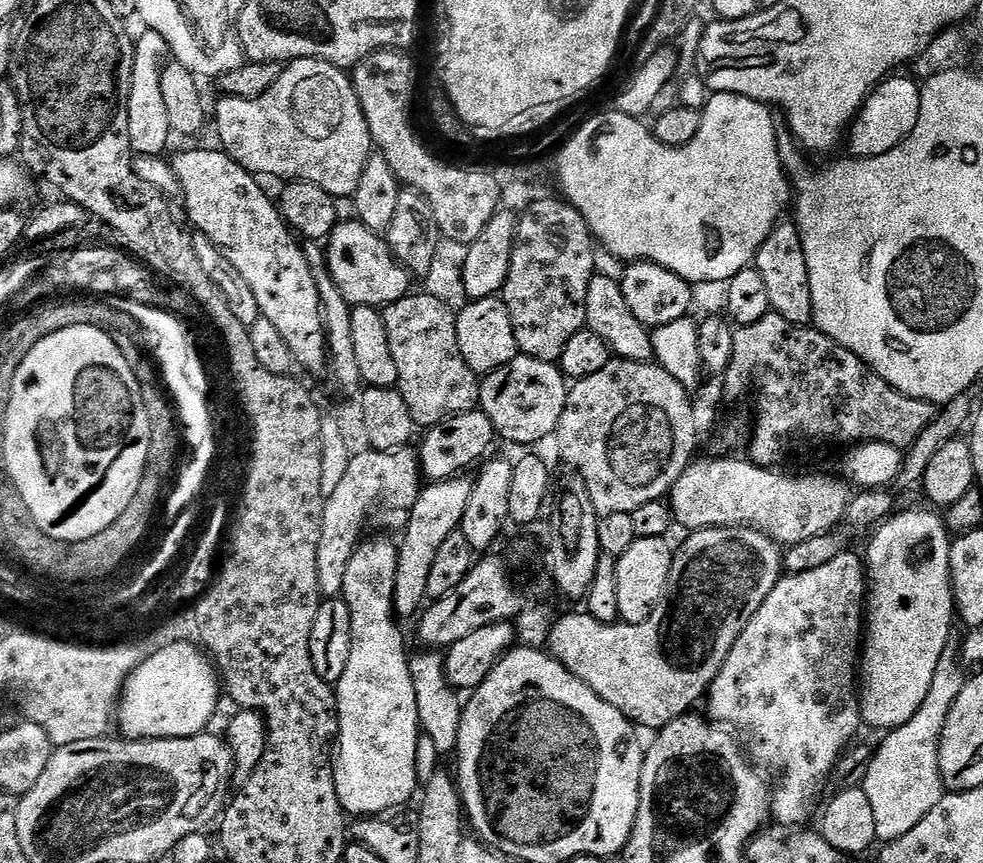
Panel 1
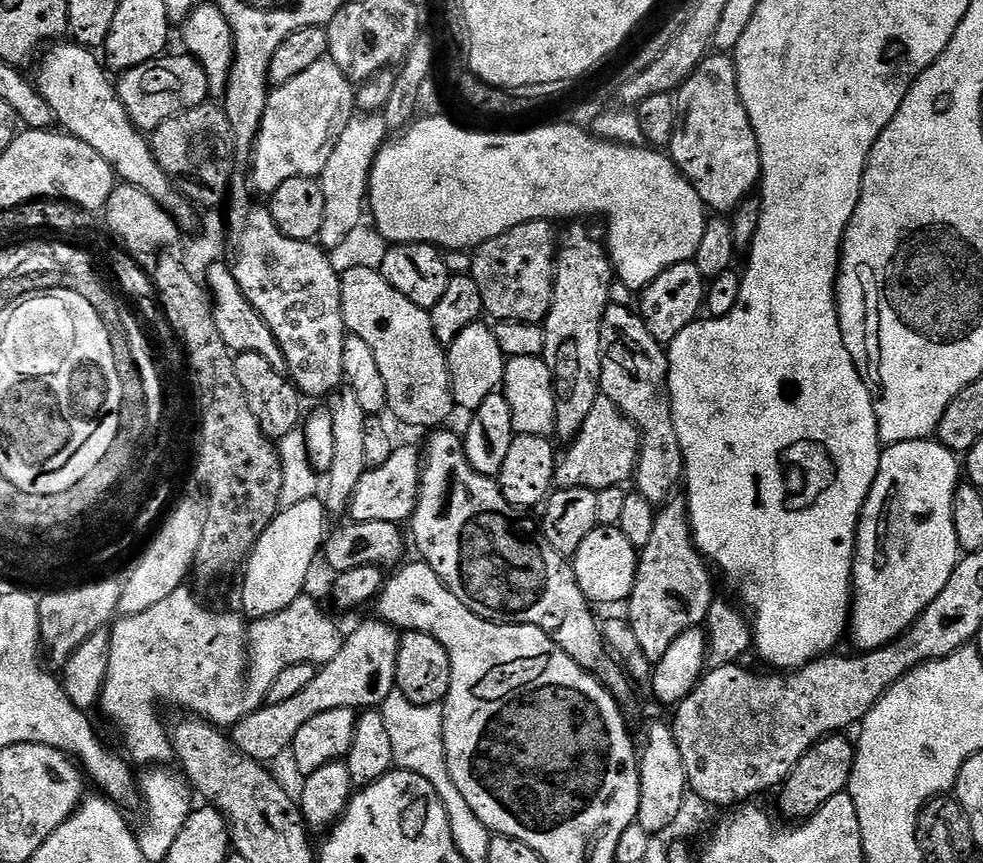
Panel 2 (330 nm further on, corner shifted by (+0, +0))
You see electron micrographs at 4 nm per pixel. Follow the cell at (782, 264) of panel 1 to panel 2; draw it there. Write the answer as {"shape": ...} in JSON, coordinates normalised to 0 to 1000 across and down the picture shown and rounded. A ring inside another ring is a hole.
{"shape":[[[741,63],[721,64],[709,76],[706,86],[702,86],[702,90],[690,107],[691,110],[696,110],[696,121],[694,116],[690,125],[690,147],[688,154],[684,156],[682,184],[710,220],[714,234],[725,247],[744,248],[756,232],[762,231],[770,221],[775,209],[773,203],[775,183],[771,160],[767,155],[767,146],[759,132],[759,123],[753,112],[751,86],[746,66]]]}

